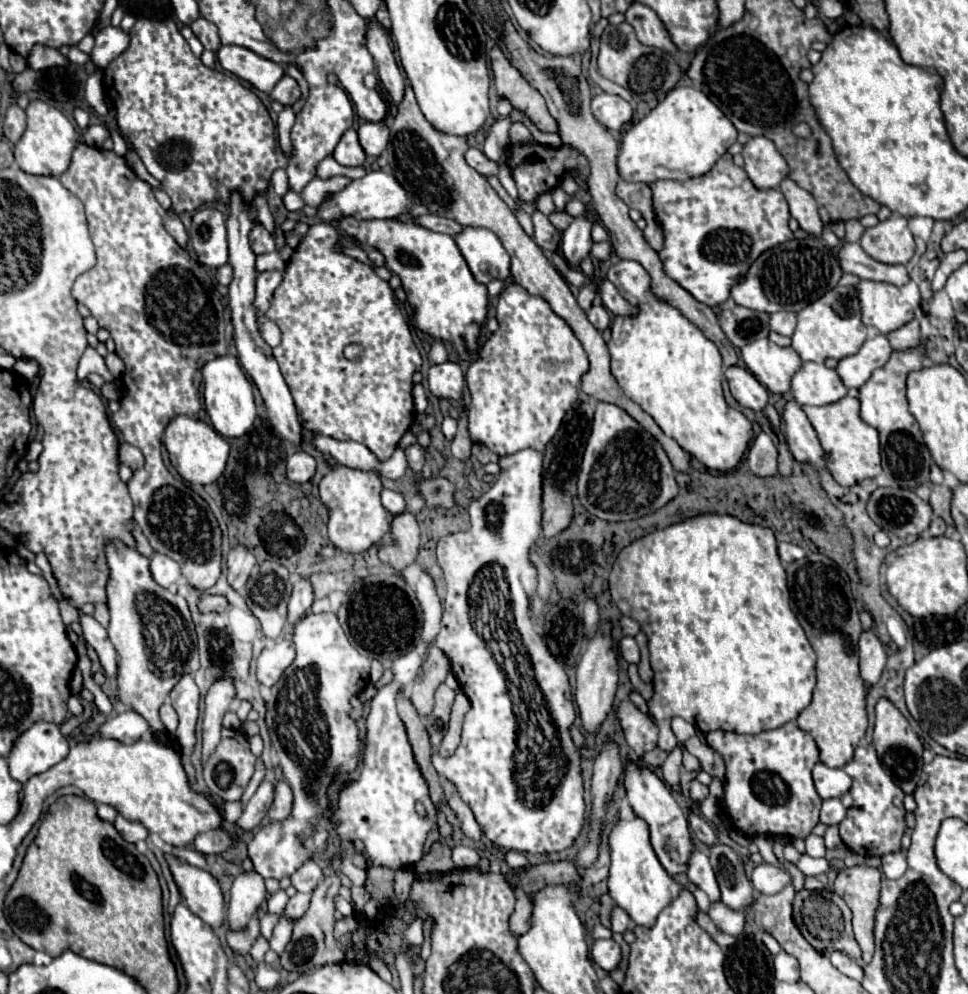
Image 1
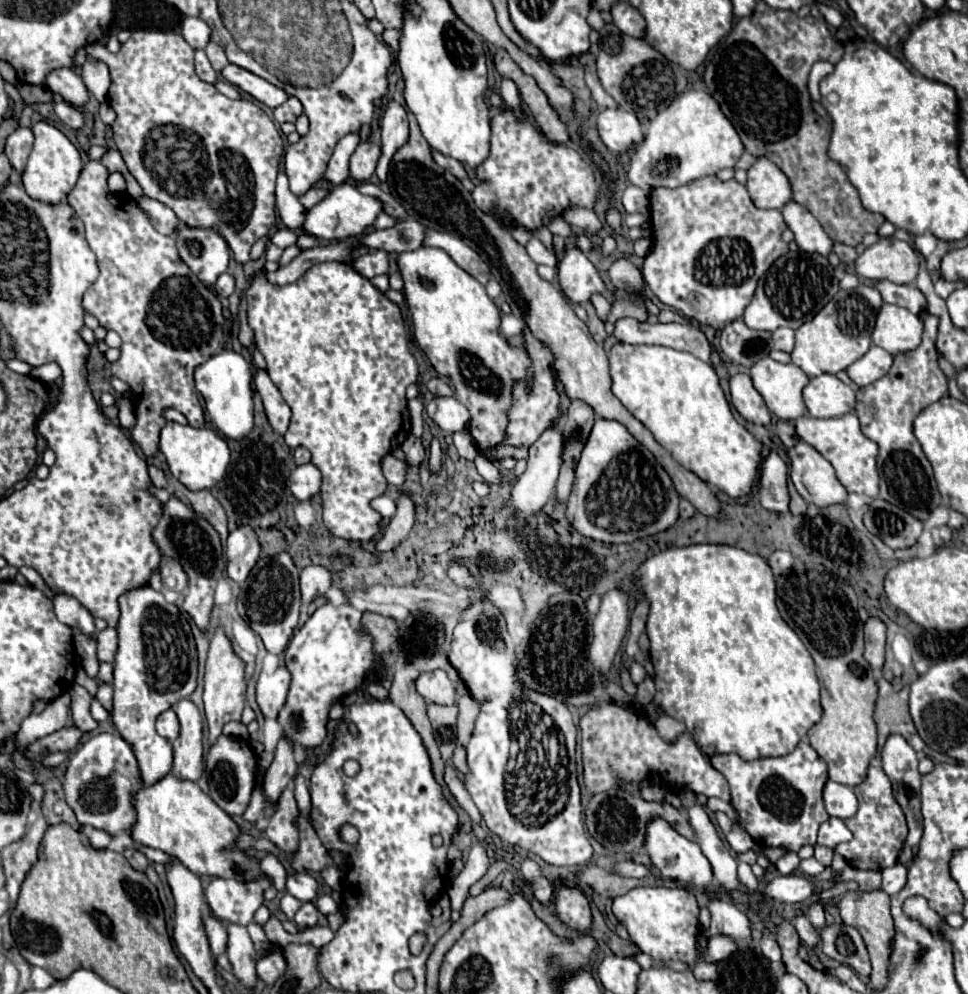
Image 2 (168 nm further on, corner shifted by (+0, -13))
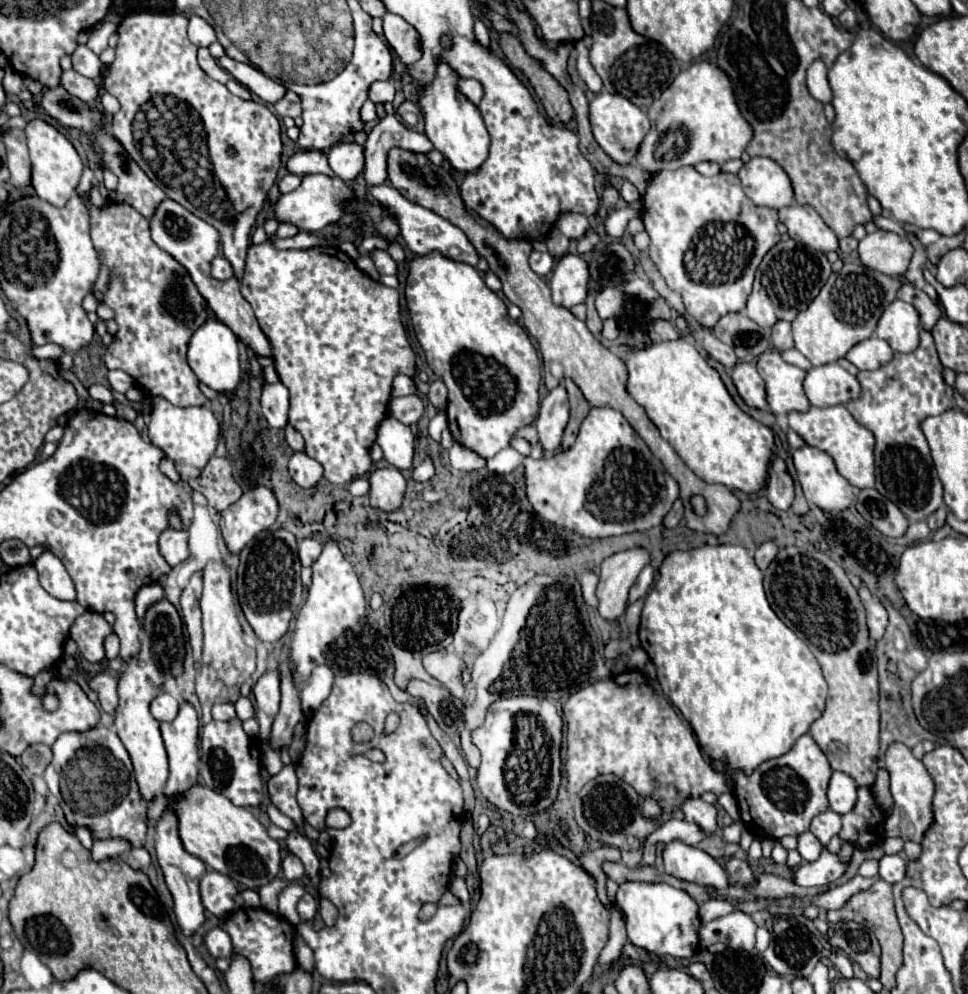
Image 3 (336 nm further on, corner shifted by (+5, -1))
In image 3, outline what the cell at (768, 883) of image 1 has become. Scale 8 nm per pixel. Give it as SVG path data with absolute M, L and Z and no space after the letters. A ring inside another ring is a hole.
M823 851L817 861L803 863L797 869L793 869L793 883L803 887L821 887L835 879L839 879L845 873L847 865L839 861L837 855Z

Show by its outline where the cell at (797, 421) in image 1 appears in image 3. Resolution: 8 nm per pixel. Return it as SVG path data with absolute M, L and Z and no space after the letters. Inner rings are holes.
M803 445L799 449L793 449L791 457L793 457L795 471L797 471L797 479L803 487L803 495L809 503L815 503L817 507L821 507L823 511L829 511L829 513L843 511L851 505L853 487L847 483L845 477L841 477L837 473L833 459L825 451L817 449L817 447L811 447L811 445Z

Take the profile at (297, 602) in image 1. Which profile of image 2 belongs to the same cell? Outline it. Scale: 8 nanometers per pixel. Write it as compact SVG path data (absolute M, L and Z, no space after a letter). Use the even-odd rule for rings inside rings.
M308 565L300 573L300 591L302 601L310 603L312 599L324 595L332 585L332 573L322 565Z

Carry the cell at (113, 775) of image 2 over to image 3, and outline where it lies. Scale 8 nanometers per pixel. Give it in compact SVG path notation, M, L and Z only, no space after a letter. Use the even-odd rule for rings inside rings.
M93 727L85 733L63 733L51 749L53 761L45 769L45 781L61 803L67 823L73 827L87 825L93 839L121 837L127 839L131 847L143 847L147 833L145 801L139 793L129 753L117 733L107 727ZM85 749L89 749L91 755L85 755ZM105 751L107 755L101 755ZM69 763L71 769L67 769Z

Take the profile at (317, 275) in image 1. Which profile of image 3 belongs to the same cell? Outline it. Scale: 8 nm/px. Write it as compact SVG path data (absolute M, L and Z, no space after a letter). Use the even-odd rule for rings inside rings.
M271 241L263 243L263 245L251 245L249 253L247 253L247 265L245 265L245 275L241 279L241 295L249 301L249 305L253 307L253 313L259 321L261 331L265 333L265 337L271 343L273 349L273 363L275 363L275 371L281 379L281 383L289 389L291 393L291 409L289 409L289 425L293 429L297 429L303 439L305 439L305 453L313 459L317 459L325 473L323 477L331 483L331 485L345 485L351 483L357 477L363 477L367 473L371 473L373 469L373 459L369 455L371 445L375 443L377 437L377 427L381 425L381 421L387 417L387 405L391 401L391 389L393 389L393 379L395 375L407 375L413 377L415 375L415 355L413 349L407 341L403 323L401 323L401 315L399 315L399 293L397 289L385 287L379 281L371 279L369 275L365 275L351 257L347 257L341 249L335 247L311 247L311 249L303 249L303 251L277 251L273 247Z

